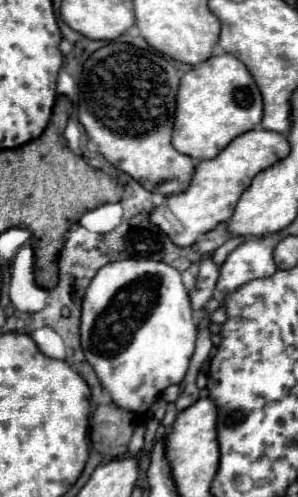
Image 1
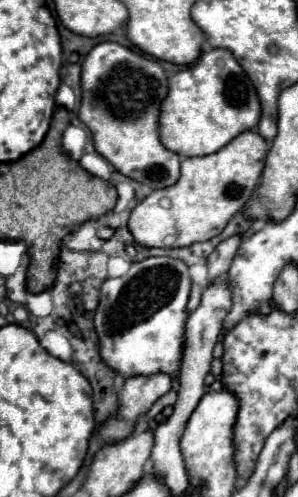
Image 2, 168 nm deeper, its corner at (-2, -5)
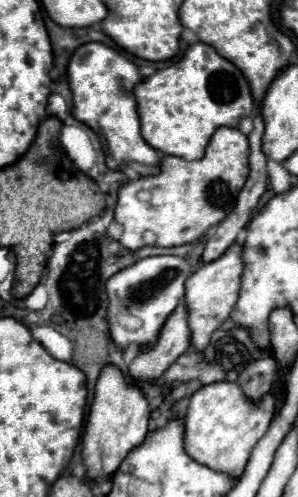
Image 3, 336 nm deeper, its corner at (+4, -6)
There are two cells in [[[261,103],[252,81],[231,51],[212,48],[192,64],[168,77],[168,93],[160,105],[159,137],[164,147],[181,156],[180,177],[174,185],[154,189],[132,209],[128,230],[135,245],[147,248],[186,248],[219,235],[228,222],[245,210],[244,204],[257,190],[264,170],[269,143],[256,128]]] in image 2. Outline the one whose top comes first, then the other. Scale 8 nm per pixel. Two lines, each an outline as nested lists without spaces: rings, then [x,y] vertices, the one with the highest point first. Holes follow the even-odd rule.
[[[212,48],[192,64],[168,77],[168,93],[160,105],[159,137],[164,147],[181,158],[212,155],[236,135],[255,130],[261,103],[252,81],[231,51]]]
[[[256,129],[246,130],[212,155],[183,158],[178,181],[172,186],[154,189],[132,209],[127,228],[134,237],[135,245],[147,248],[186,248],[219,235],[238,212],[245,210],[244,204],[257,190],[269,146]]]

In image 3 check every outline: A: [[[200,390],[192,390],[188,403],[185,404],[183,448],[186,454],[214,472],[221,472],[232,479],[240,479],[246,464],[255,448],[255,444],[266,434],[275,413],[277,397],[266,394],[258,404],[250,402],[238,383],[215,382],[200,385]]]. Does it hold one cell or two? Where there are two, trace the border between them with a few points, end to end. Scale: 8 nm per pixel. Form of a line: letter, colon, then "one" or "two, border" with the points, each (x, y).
A: one

